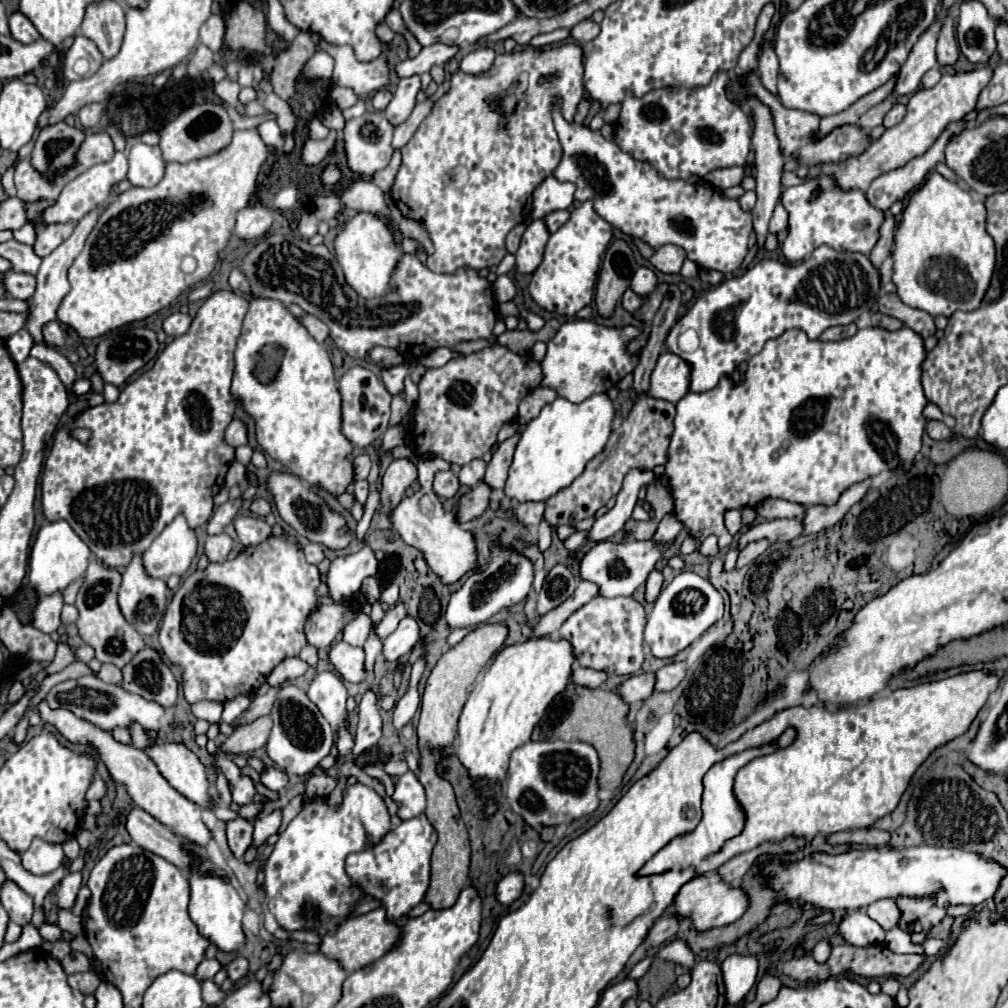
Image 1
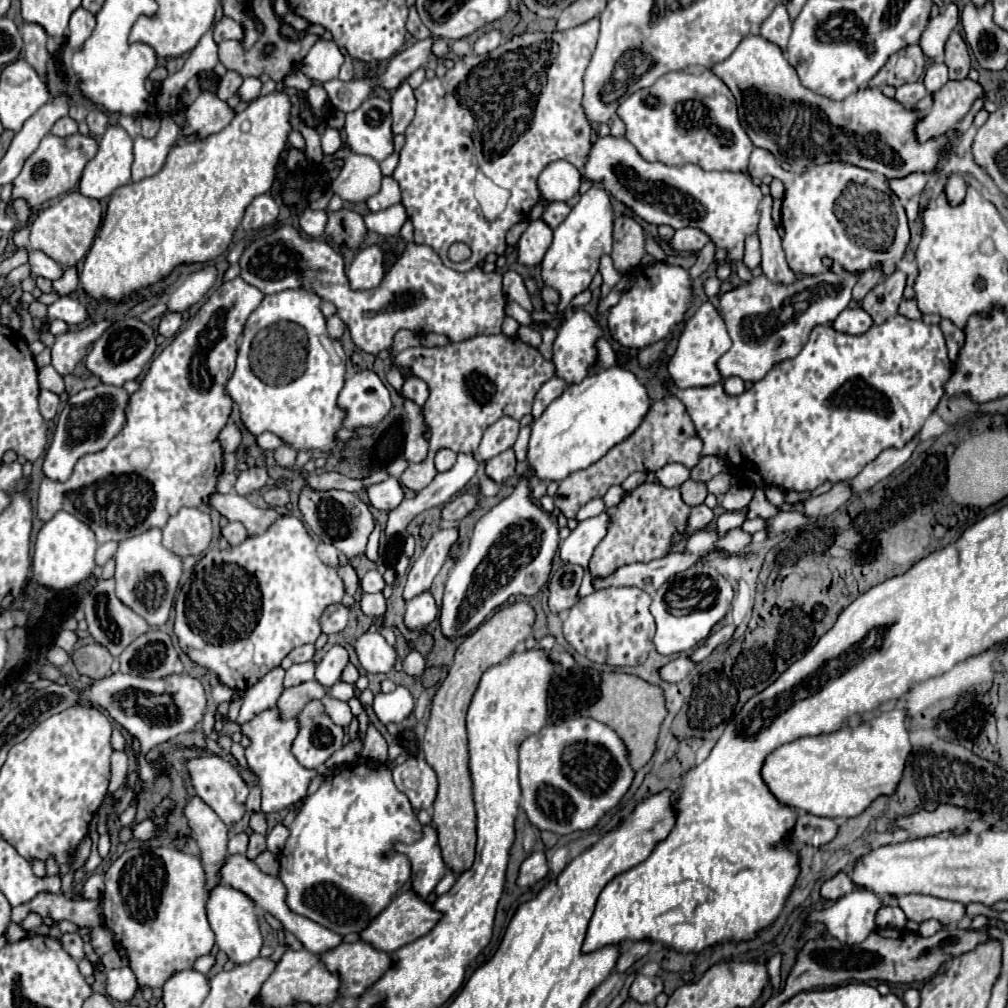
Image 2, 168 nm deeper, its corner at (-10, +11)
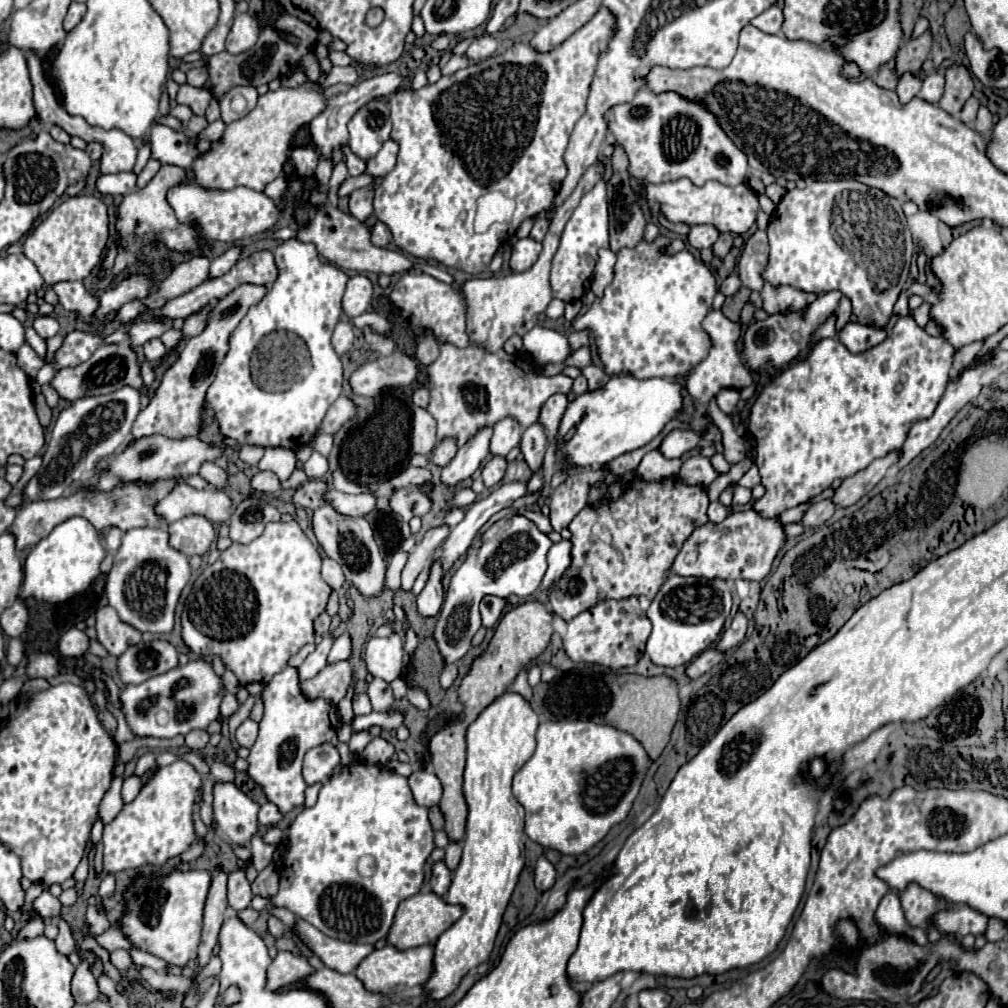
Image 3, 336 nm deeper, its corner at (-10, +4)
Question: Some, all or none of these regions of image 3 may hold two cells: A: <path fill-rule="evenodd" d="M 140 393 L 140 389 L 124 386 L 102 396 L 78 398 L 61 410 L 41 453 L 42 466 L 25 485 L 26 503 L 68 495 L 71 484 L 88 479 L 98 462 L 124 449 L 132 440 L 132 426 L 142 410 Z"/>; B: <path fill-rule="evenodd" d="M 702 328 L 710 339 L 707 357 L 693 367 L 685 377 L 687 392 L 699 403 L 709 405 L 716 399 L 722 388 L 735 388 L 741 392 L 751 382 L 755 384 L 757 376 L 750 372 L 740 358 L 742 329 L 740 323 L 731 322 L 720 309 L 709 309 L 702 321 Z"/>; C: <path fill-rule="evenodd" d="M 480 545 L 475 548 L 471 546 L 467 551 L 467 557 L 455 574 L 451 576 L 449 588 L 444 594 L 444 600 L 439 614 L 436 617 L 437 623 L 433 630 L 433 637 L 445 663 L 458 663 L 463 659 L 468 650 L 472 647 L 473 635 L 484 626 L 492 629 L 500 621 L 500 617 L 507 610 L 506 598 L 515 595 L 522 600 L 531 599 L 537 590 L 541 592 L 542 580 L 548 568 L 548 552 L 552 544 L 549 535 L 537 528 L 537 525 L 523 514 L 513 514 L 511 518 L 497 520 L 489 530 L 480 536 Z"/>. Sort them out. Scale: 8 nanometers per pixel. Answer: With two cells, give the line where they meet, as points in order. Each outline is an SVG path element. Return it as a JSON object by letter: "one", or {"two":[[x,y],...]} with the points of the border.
{"A":"one","B":"one","C":{"two":[[504,599],[494,595],[487,595],[480,602],[479,618],[482,625]]}}

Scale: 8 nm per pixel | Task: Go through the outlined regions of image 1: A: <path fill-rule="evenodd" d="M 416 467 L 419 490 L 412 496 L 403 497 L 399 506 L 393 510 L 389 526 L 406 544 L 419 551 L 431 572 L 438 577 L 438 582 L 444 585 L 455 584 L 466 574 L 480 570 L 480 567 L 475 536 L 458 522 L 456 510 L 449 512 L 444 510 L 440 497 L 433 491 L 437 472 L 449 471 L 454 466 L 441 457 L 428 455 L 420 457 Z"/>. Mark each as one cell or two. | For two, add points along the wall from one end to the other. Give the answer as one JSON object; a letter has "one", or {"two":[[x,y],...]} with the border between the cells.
{"A":"one"}

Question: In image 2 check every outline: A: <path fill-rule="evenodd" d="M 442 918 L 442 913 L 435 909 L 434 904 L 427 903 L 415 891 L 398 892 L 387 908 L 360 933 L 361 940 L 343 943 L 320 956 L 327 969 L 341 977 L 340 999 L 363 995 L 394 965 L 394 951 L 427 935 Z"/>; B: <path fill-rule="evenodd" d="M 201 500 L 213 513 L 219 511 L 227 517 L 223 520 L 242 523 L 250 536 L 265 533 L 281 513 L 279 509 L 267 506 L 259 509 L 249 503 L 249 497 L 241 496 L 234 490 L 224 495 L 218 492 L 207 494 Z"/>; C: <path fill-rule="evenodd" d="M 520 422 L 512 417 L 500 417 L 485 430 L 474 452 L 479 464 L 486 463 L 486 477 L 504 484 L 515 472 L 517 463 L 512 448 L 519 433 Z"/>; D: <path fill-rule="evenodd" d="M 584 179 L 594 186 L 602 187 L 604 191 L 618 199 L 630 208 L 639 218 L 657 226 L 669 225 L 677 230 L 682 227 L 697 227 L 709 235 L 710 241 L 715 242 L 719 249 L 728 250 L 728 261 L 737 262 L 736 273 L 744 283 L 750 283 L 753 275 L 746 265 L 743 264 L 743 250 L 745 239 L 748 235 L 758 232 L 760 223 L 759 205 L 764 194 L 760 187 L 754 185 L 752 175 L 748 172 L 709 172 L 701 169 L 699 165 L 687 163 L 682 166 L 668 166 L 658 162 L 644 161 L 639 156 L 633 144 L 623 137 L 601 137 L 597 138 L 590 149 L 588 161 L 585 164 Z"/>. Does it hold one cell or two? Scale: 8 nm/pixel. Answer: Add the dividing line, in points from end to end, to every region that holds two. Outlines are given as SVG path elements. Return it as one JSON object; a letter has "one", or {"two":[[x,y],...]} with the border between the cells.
{"A":{"two":[[361,940],[376,948],[391,954]]},"B":"one","C":{"two":[[512,448],[499,452],[485,462]]},"D":"one"}

